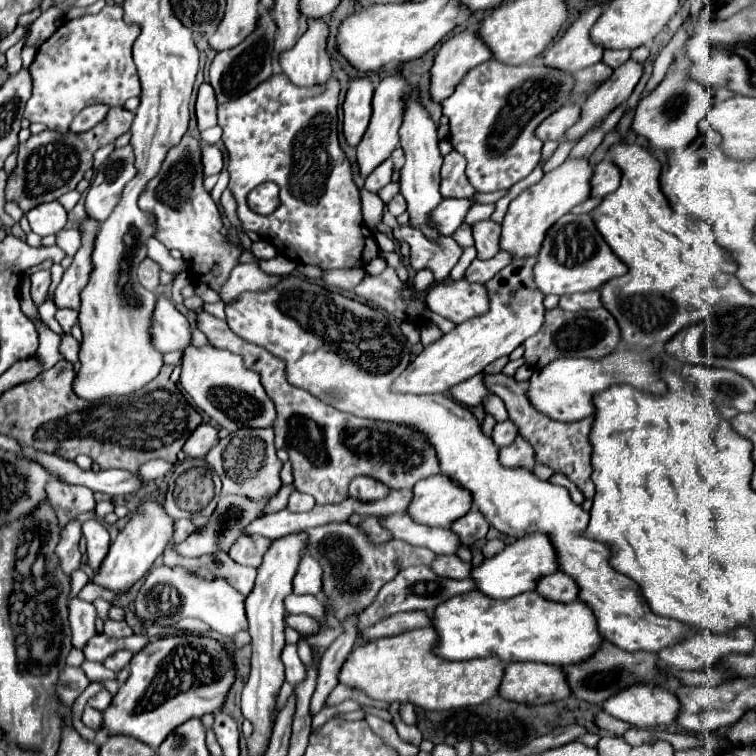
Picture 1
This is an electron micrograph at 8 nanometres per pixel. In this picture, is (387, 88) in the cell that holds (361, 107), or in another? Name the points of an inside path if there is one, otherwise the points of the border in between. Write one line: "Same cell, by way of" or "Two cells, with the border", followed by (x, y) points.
Two cells, with the border (356, 148), (363, 139), (372, 116), (372, 101), (376, 88), (375, 82)

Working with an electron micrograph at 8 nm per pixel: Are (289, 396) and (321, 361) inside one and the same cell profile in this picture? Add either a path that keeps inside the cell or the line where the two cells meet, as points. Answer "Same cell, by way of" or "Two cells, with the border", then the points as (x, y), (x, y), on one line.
Two cells, with the border (262, 346), (286, 364), (289, 384), (307, 390), (307, 392), (316, 396), (325, 404), (348, 414)

